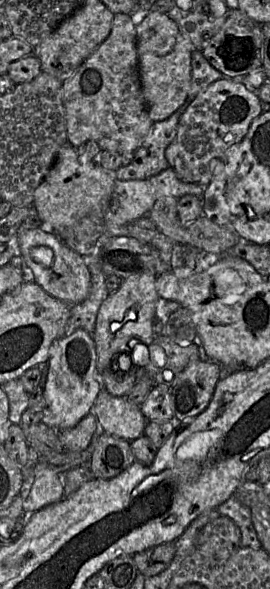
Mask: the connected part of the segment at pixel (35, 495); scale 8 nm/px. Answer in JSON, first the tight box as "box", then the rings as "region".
{"box":[24,463,64,512],"region":[[[47,463],[35,469],[33,485],[24,500],[25,512],[37,512],[64,498],[64,473],[58,472]]]}

